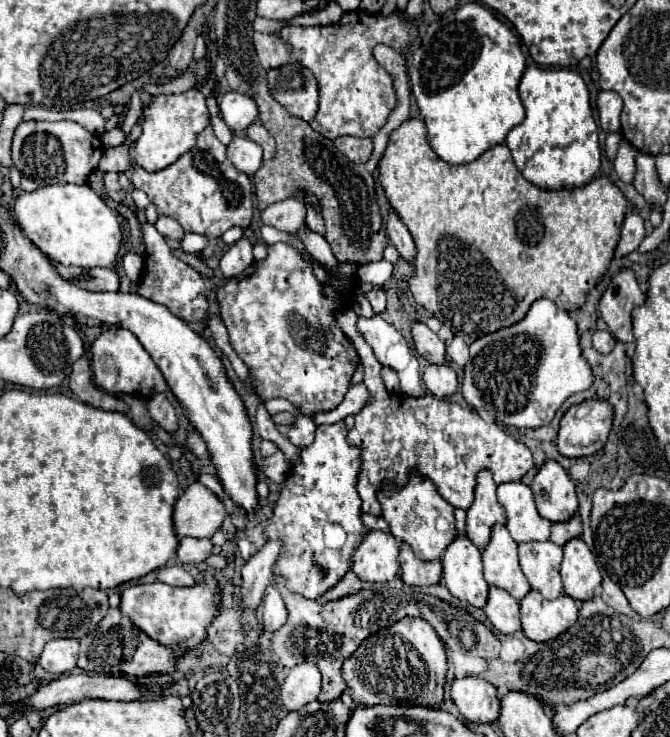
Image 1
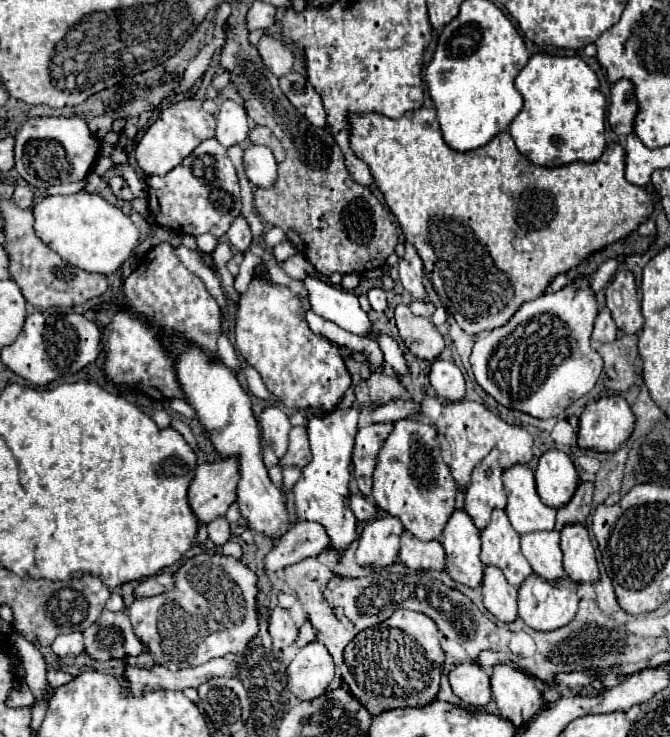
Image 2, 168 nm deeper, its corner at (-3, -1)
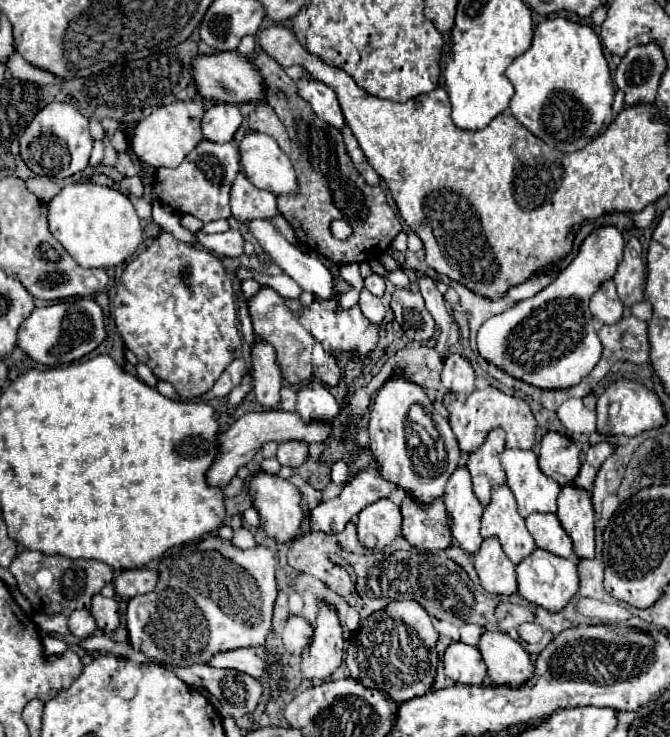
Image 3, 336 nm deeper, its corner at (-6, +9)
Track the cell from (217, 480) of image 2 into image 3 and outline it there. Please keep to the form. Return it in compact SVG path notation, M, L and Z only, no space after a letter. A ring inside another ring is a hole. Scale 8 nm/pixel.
M261 411L261 413L247 413L241 419L237 419L225 433L219 435L219 455L215 457L213 465L207 471L207 485L209 487L227 487L235 477L239 467L247 465L257 449L263 447L265 441L289 441L289 439L299 439L305 443L321 443L325 441L329 435L333 433L333 429L325 423L313 421L313 423L303 423L301 417L297 413L287 413L287 411Z

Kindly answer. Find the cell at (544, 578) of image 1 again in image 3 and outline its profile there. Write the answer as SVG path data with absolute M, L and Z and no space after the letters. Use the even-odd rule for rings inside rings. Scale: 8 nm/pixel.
M533 513L525 519L525 523L539 549L545 549L565 559L573 555L571 537L565 533L565 529L553 513Z

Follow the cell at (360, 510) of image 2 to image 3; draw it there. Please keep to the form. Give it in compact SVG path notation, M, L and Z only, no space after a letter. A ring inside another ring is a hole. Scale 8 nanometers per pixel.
M337 461L333 465L333 471L331 471L331 479L335 485L339 487L345 487L349 481L351 481L351 475L349 475L349 467L343 463L343 461Z

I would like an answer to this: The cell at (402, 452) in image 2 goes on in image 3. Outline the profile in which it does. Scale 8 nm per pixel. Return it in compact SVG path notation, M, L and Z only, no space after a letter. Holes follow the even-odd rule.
M403 377L385 383L377 391L367 429L371 437L369 447L383 479L395 483L421 505L431 505L445 495L445 485L457 469L461 451L449 421L433 409L419 385Z

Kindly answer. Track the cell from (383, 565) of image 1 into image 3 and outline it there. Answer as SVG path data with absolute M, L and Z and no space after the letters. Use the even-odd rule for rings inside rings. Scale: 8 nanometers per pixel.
M389 499L367 505L357 517L359 543L365 549L383 549L401 535L401 509Z

